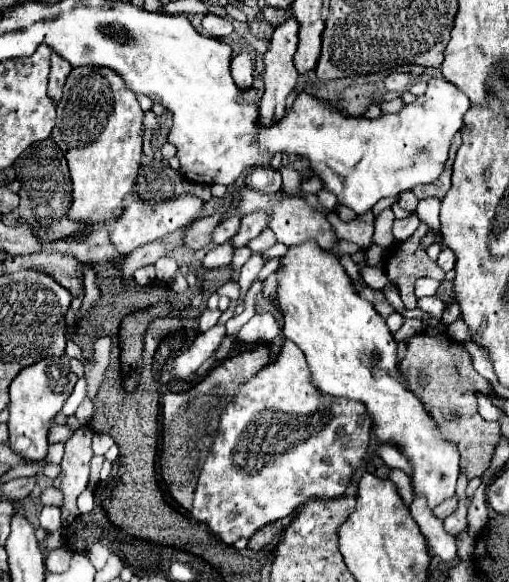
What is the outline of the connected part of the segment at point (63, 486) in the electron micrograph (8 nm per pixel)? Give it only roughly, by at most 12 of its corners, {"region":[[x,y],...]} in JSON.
{"region":[[79,428],[67,442],[61,474],[61,520],[77,516],[77,496],[87,488],[93,432]]}

